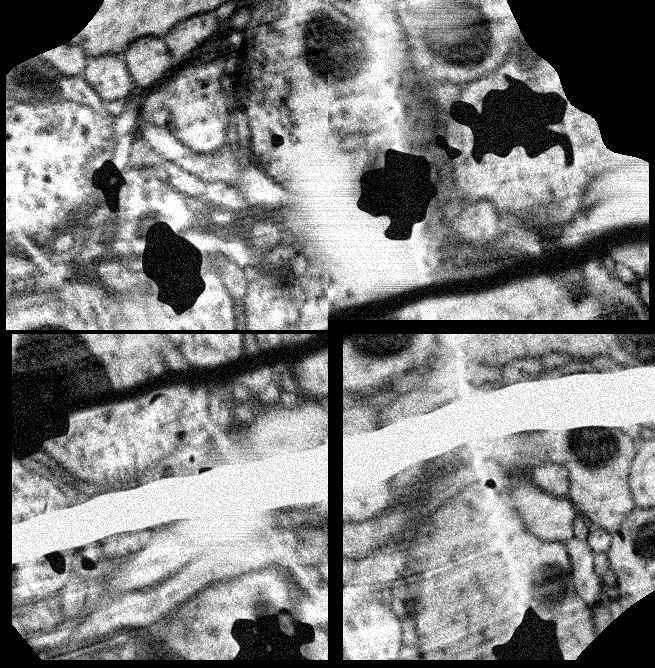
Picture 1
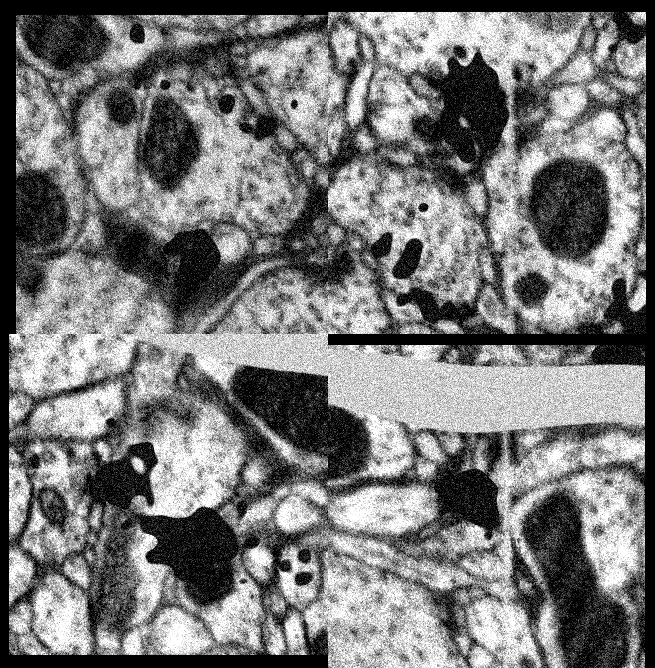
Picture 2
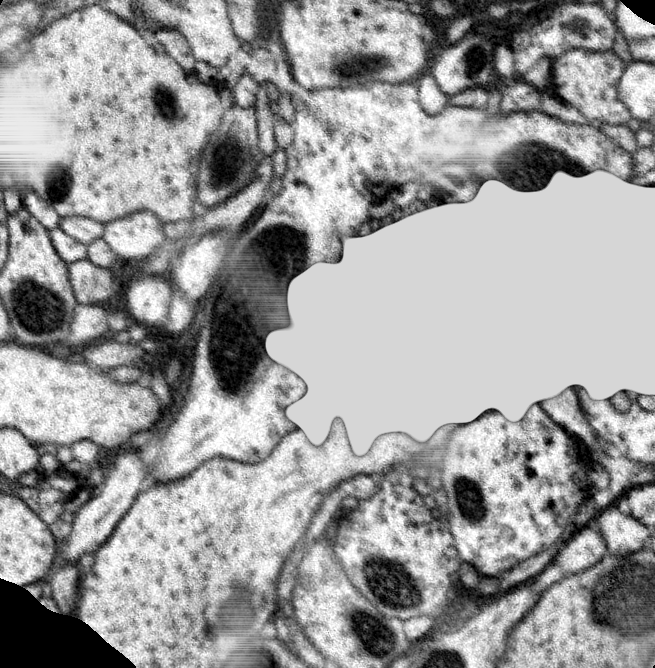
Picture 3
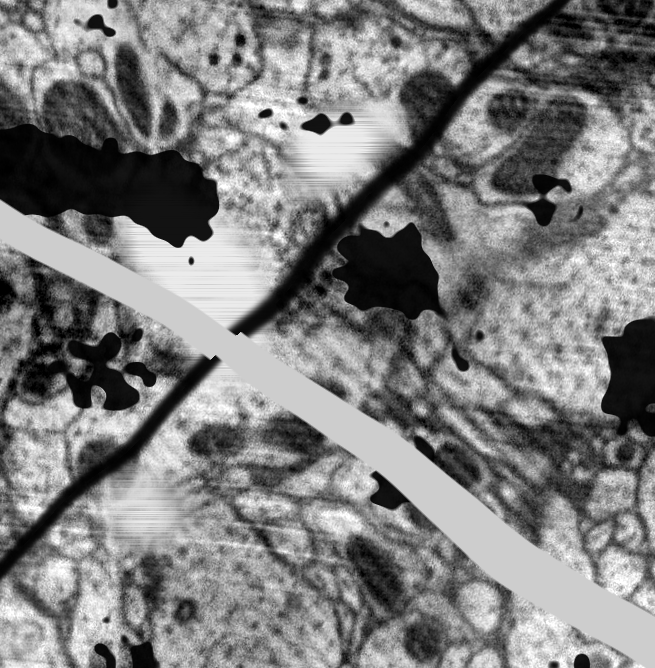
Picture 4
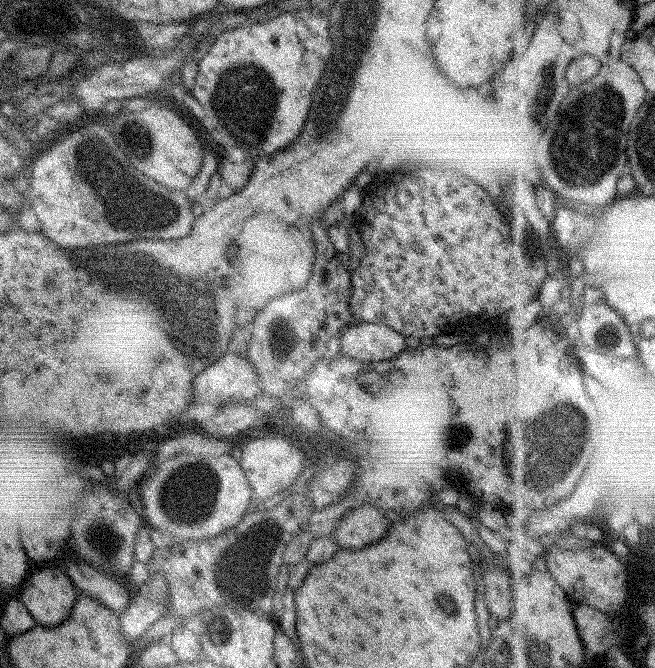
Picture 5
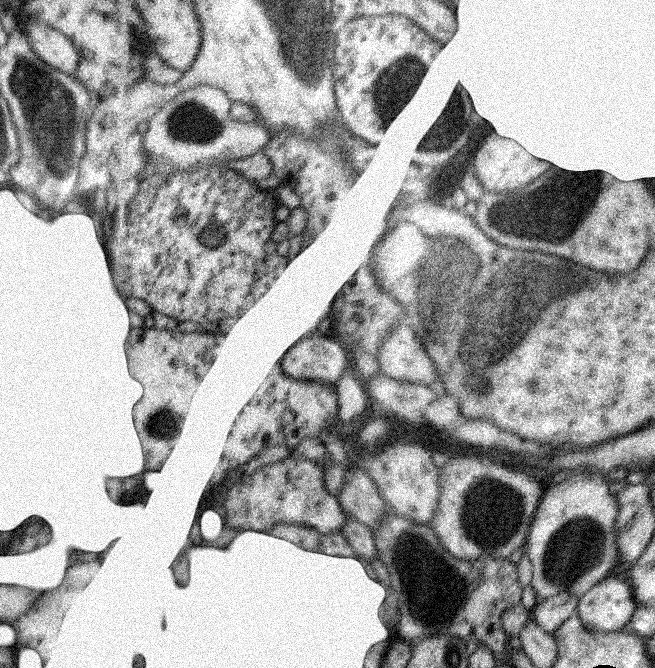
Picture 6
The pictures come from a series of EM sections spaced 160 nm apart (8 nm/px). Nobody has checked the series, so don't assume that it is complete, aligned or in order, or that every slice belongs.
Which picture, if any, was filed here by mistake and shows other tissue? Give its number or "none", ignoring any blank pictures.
none

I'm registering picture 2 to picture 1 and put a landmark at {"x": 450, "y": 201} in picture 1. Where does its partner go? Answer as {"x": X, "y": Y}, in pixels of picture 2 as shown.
{"x": 163, "y": 325}

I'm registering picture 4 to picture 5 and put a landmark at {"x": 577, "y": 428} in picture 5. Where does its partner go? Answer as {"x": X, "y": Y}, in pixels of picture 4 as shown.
{"x": 78, "y": 468}

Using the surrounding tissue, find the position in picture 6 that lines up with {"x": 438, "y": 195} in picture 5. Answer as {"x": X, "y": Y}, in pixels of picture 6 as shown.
{"x": 198, "y": 184}

